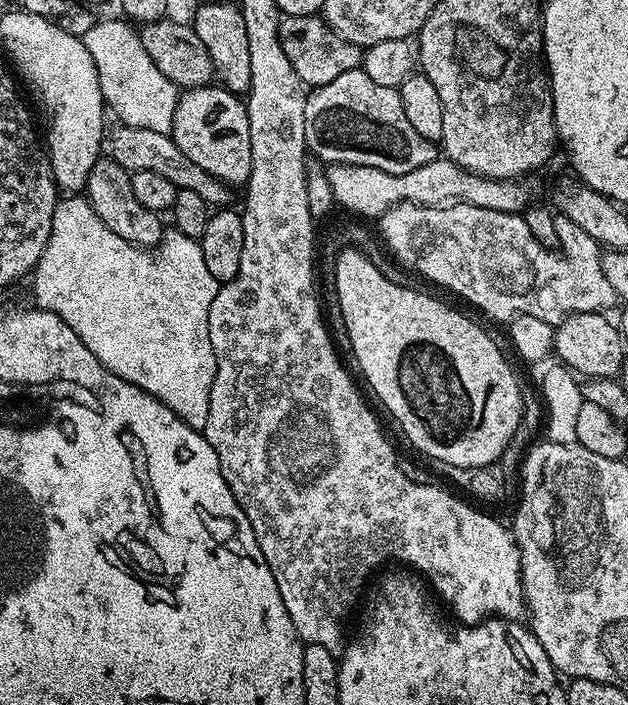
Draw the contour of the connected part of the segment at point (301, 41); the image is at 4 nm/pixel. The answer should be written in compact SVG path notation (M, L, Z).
M323 15L285 16L280 18L280 41L282 50L286 50L286 58L294 66L294 74L309 89L320 88L326 82L334 82L338 74L346 74L350 70L360 68L362 50L357 44L351 44L334 31L324 21Z

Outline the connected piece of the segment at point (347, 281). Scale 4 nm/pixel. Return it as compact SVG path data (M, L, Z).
M346 247L337 255L337 264L334 269L336 278L336 304L340 307L340 320L344 323L344 332L348 335L348 344L356 355L356 364L364 375L366 383L372 387L372 392L384 403L384 408L396 419L398 427L404 431L404 436L424 456L436 460L437 465L449 464L450 466L462 466L463 468L484 468L493 464L506 450L506 446L514 438L514 434L520 425L520 418L524 414L524 392L520 388L520 380L516 377L514 369L508 365L504 352L471 320L463 316L456 308L427 296L424 292L415 292L408 284L395 284L370 262L370 258L358 247Z

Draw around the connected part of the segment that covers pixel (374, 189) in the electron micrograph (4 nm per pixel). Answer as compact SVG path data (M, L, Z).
M437 158L410 170L410 174L386 174L374 166L354 166L353 164L333 164L327 169L330 190L337 205L348 212L357 212L357 217L383 216L395 204L426 204L443 206L449 202L473 204L479 208L489 208L499 212L523 213L529 207L528 188L523 179L490 180L486 176L476 176L447 158Z

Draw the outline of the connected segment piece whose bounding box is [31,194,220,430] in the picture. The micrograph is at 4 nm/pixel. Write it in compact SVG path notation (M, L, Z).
M72 194L57 199L50 238L31 280L35 303L58 314L58 318L86 342L86 350L90 350L106 370L170 406L170 410L191 428L202 430L206 426L206 417L210 414L210 390L216 377L208 319L210 302L214 302L220 283L202 259L199 240L168 230L154 250L140 248L126 242L126 238L118 238L114 230L107 228L83 195Z

